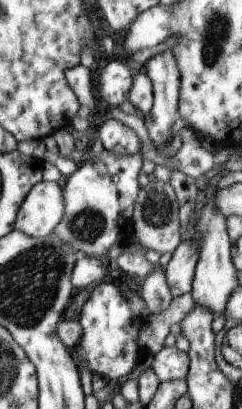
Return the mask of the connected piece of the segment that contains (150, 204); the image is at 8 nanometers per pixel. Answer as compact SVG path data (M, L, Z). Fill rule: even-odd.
M162 180L146 182L146 187L139 189L133 209L133 233L145 249L154 249L161 255L174 253L181 242L179 203L172 185Z

